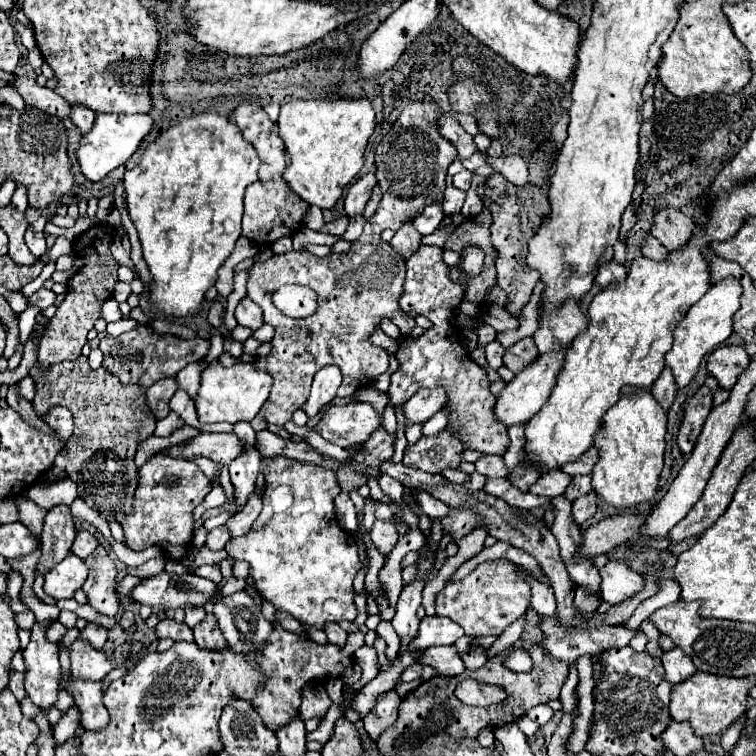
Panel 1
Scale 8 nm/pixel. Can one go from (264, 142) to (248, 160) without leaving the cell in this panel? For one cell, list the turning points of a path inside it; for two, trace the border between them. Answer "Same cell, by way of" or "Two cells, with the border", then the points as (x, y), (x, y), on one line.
Two cells, with the border (231, 117), (239, 126), (239, 129), (241, 129), (243, 137), (255, 146), (261, 160), (258, 179), (247, 187), (245, 193), (242, 234)

